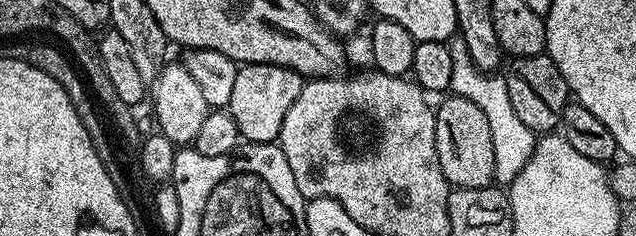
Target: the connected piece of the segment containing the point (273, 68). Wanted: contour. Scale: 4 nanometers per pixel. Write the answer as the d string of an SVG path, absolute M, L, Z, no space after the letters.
M245 65L237 68L233 92L225 107L237 123L240 138L247 143L275 143L279 140L281 123L285 123L285 111L293 107L305 79L297 71L280 65Z

